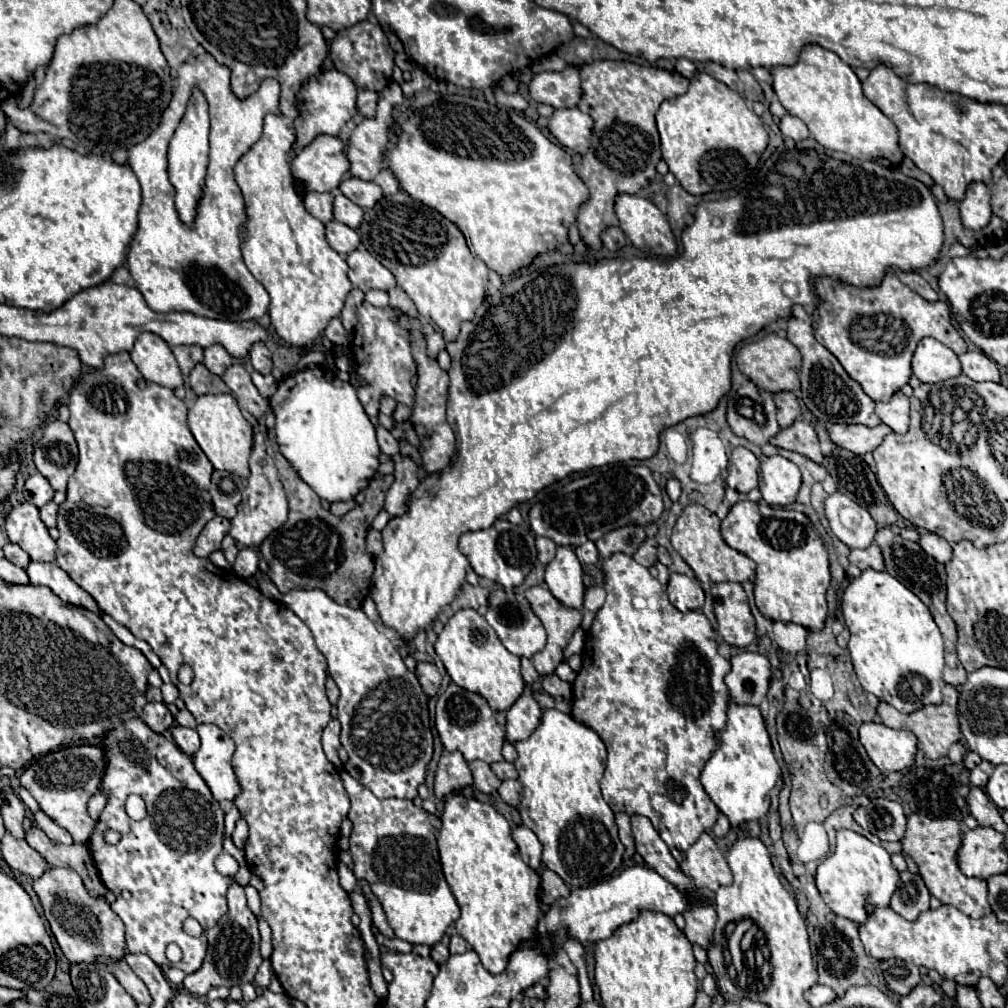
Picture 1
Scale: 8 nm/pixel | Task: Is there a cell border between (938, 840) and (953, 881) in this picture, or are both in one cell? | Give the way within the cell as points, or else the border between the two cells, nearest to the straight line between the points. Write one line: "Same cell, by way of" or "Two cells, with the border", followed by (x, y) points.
Same cell, by way of (951, 875)

